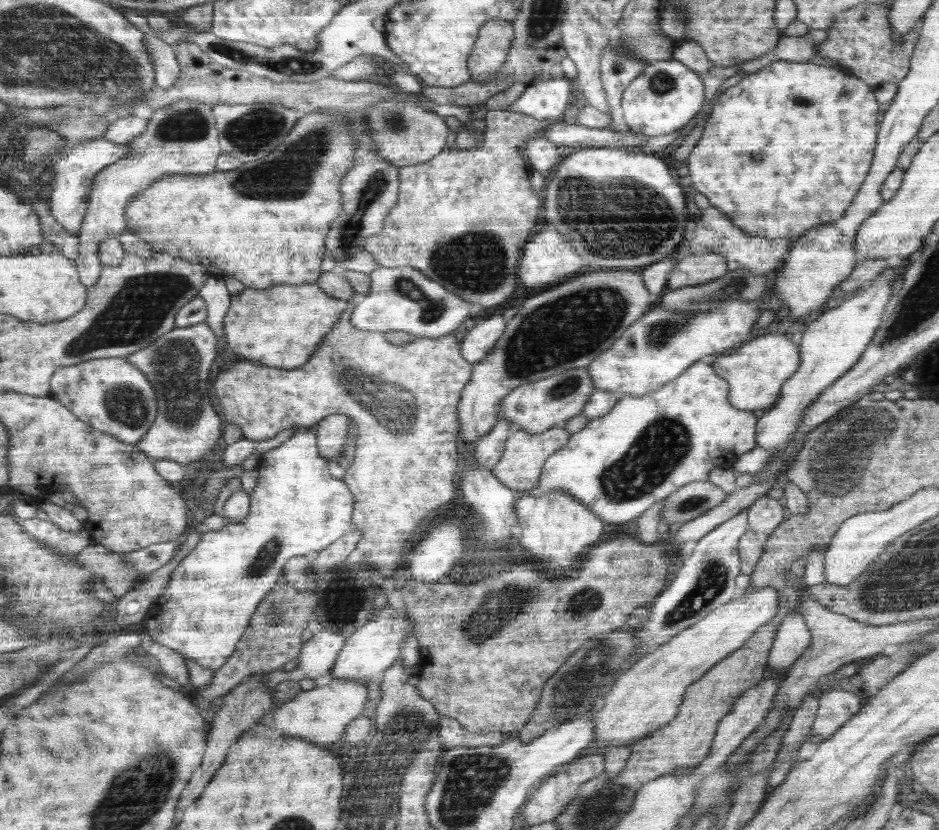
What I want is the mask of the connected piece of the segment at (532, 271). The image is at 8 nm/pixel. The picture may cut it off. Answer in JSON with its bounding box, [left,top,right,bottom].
[518,232,582,288]

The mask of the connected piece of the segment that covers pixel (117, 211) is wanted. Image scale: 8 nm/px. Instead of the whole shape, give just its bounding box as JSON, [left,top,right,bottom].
[76,99,223,287]

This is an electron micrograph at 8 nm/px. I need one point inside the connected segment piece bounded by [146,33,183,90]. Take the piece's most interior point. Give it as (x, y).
(169, 68)

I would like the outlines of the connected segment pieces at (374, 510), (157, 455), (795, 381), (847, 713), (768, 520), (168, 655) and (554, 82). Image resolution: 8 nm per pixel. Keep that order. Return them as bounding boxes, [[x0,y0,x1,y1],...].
[[215,297,473,576],[128,320,224,465],[732,268,902,476],[812,690,861,740],[747,495,787,537],[141,632,192,688],[507,76,570,120]]

